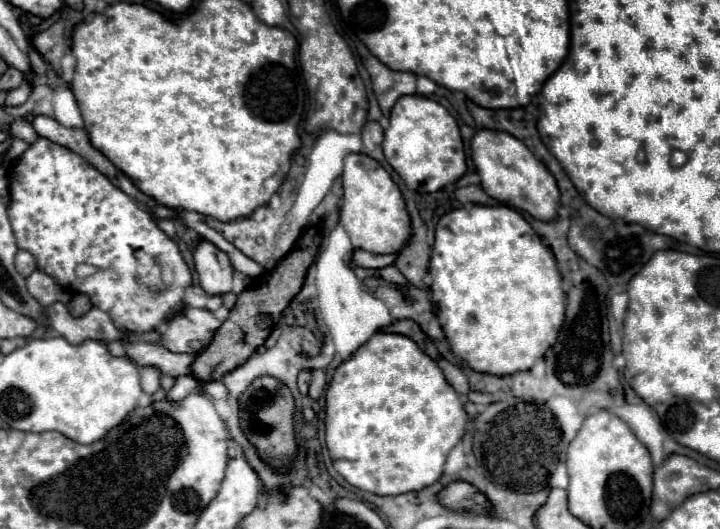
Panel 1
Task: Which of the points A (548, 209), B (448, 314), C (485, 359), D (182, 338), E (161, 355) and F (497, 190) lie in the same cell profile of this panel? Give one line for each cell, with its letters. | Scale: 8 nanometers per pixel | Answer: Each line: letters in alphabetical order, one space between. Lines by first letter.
A F
B C
D
E

